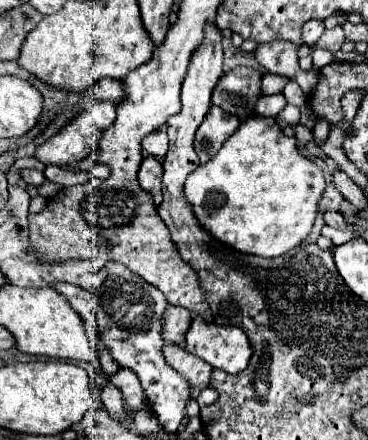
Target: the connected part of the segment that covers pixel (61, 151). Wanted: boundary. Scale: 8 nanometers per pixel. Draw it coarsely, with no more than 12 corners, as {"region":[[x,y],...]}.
{"region":[[83,112],[43,142],[35,160],[73,166],[99,148],[101,132]]}

